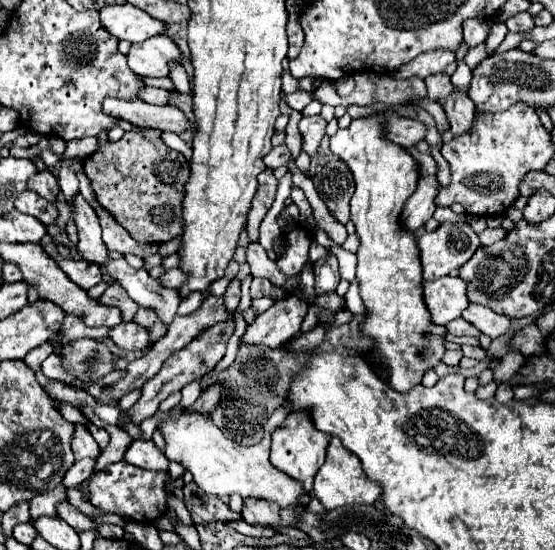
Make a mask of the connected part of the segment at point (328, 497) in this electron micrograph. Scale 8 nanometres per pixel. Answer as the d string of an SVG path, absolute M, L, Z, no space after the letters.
M332 436L328 450L326 450L326 462L314 478L314 490L312 492L324 504L326 510L334 510L334 508L346 506L346 504L374 504L376 498L382 494L382 486L378 482L370 480L364 474L360 460L354 454L350 454L350 450L346 450L342 446L338 436Z

